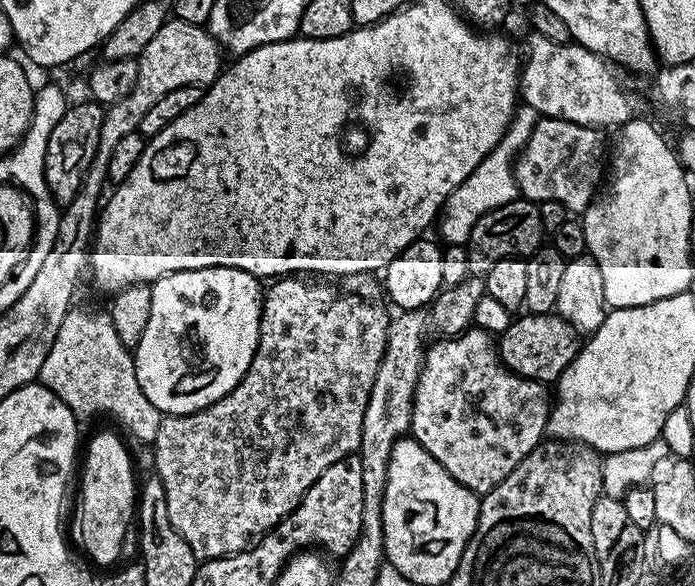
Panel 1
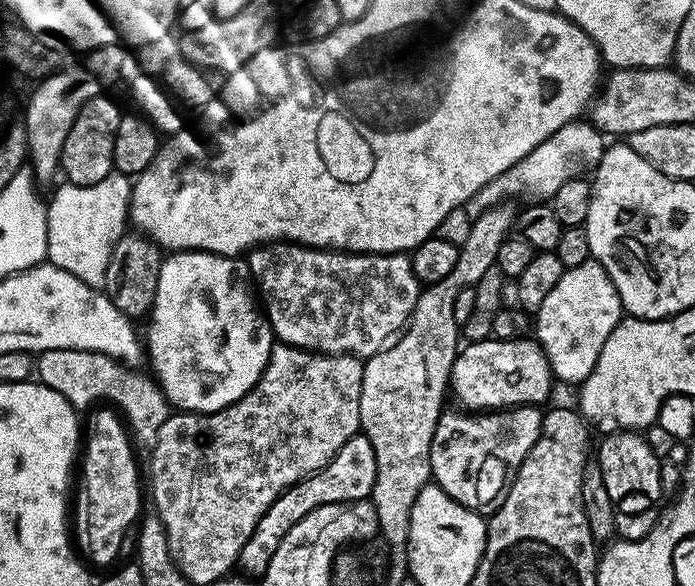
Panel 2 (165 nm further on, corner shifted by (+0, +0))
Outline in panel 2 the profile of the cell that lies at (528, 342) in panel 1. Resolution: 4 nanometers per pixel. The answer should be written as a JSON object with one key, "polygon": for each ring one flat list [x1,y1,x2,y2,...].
{"polygon":[[489,338,465,343,456,353,450,392,461,409,487,412,505,408,544,406,549,403,554,377,544,347,535,338,497,340]]}

